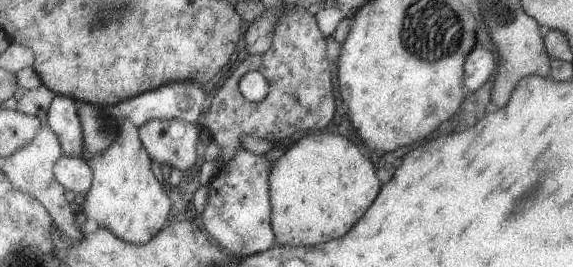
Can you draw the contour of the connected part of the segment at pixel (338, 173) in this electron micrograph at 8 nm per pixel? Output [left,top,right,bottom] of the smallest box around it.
[270,133,381,246]

